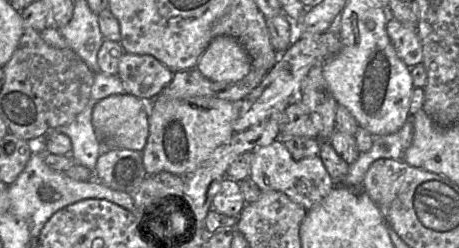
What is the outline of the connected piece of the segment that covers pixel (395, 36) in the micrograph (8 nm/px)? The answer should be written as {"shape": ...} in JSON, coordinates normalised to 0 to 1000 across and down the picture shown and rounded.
{"shape":[[[850,69],[841,125],[865,226],[887,270],[898,274],[919,254],[919,185],[908,133],[908,101],[906,109],[882,101]]]}

